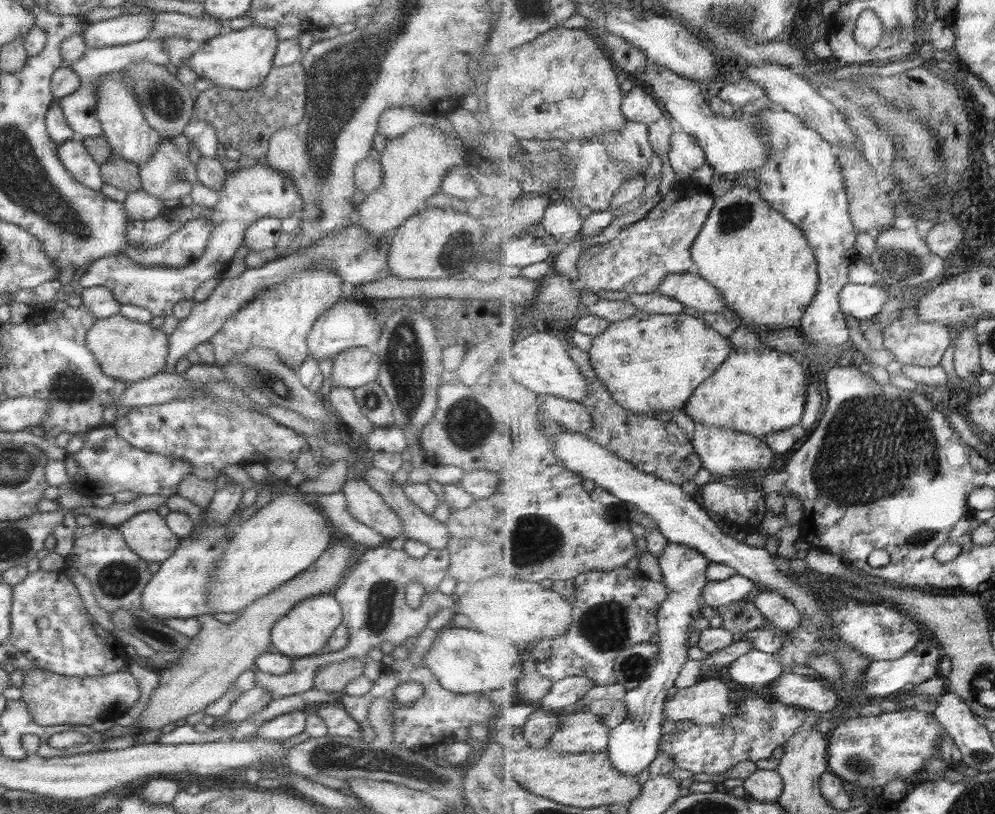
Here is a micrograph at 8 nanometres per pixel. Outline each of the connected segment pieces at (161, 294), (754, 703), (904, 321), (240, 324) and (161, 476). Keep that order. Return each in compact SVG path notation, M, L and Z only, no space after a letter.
M255 164L249 168L242 168L228 173L218 190L217 202L209 209L191 204L180 206L179 209L169 210L167 220L159 216L151 220L128 220L124 232L126 242L133 238L149 238L149 236L169 236L189 220L206 218L211 225L207 244L203 254L197 260L184 267L172 268L165 266L143 266L132 261L125 254L110 254L89 263L85 273L81 275L77 284L83 288L102 286L111 292L113 298L120 304L129 304L148 310L153 317L169 316L173 305L177 302L189 300L199 284L209 280L225 269L239 248L245 229L258 218L278 218L281 220L295 211L299 211L302 202L299 191L268 164Z
M766 692L750 693L747 699L740 699L740 708L728 722L719 726L694 725L685 731L662 736L661 751L672 756L677 768L689 770L692 774L725 774L741 760L759 762L773 756L775 748L784 746L796 733L800 719L807 710L787 706L767 696Z
M911 300L893 324L890 324L883 334L884 348L890 356L904 365L915 366L939 366L941 358L945 356L947 348L953 344L951 334L952 329L949 325L939 324L938 322L925 322L918 317L918 300Z
M317 268L295 270L285 280L264 286L235 314L226 318L221 328L207 340L213 347L213 365L220 368L246 348L261 347L271 350L282 365L295 371L308 355L306 336L311 325L322 312L343 299L343 291L344 286L335 274Z
M109 425L90 430L82 442L82 448L72 454L77 464L72 488L90 499L122 491L130 491L137 496L169 497L176 495L177 484L183 476L191 476L191 467L182 458L169 458L139 450L119 438Z

